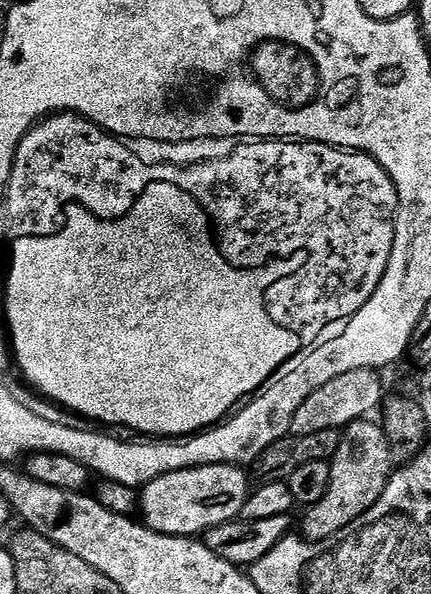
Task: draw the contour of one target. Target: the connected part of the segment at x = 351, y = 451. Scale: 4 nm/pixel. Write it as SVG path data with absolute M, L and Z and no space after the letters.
M371 419L355 421L342 430L339 446L330 460L329 487L323 498L304 512L307 514L303 517L301 533L306 540L324 541L337 535L337 531L361 519L361 515L381 499L393 472L393 462L386 431L382 424L373 422Z

